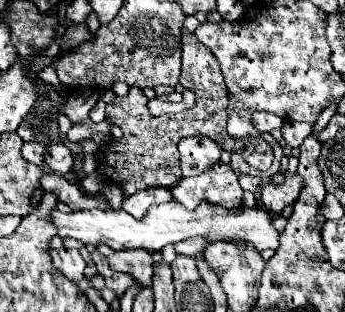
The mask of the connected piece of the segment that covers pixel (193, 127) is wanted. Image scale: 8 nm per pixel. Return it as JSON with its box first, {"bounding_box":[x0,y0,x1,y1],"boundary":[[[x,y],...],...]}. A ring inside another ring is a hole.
{"bounding_box":[96,30,272,198],"boundary":[[[182,30],[182,65],[180,86],[192,90],[196,94],[196,104],[192,110],[174,116],[152,116],[148,112],[148,104],[142,104],[140,88],[130,88],[128,96],[116,96],[106,106],[106,118],[120,126],[122,138],[110,140],[108,144],[100,146],[96,152],[98,168],[96,172],[102,174],[108,182],[120,186],[122,196],[128,198],[138,190],[146,188],[172,188],[183,176],[178,168],[178,142],[186,136],[208,136],[212,138],[222,150],[230,154],[240,154],[252,168],[268,170],[272,164],[272,148],[261,137],[232,138],[226,132],[226,106],[228,106],[228,92],[224,86],[224,76],[220,74],[220,66],[210,54],[210,50],[198,42],[192,32]]]}

